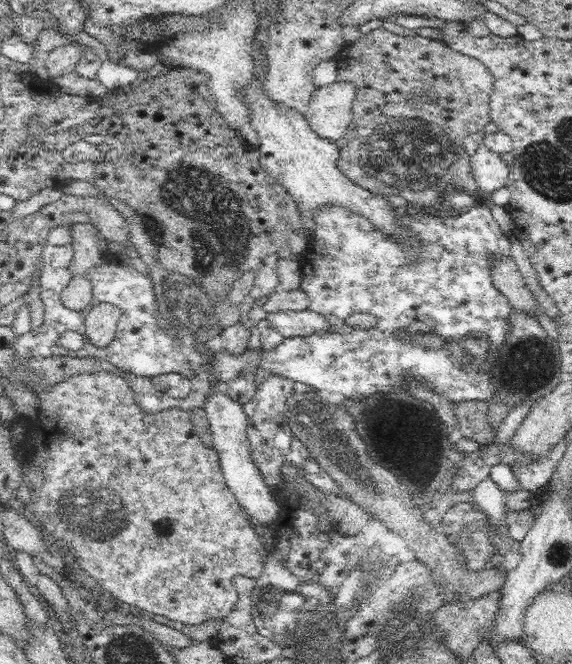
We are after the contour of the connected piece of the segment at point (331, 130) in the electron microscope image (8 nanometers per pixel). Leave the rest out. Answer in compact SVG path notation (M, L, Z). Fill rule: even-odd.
M334 82L318 86L309 102L310 128L322 139L338 141L352 124L352 104L356 89L351 83Z

